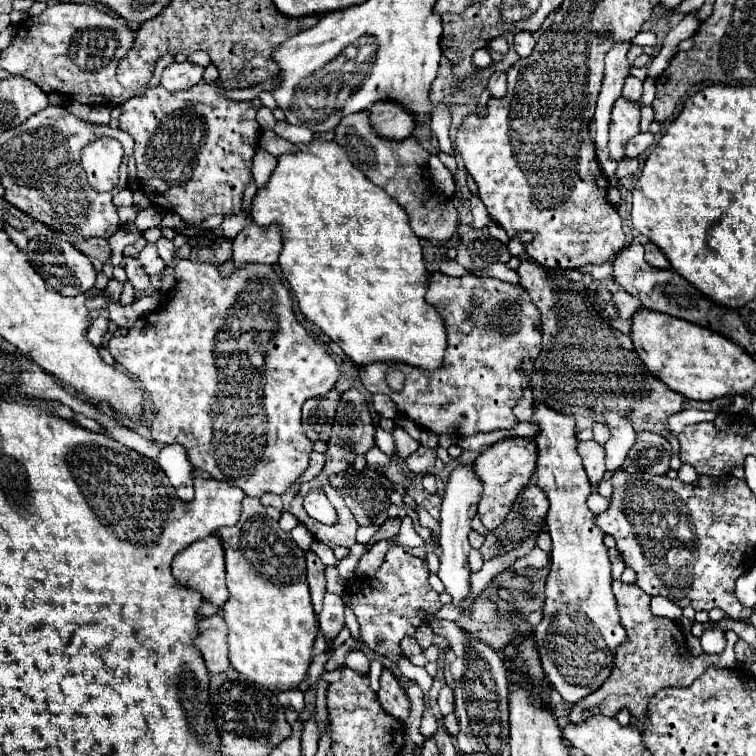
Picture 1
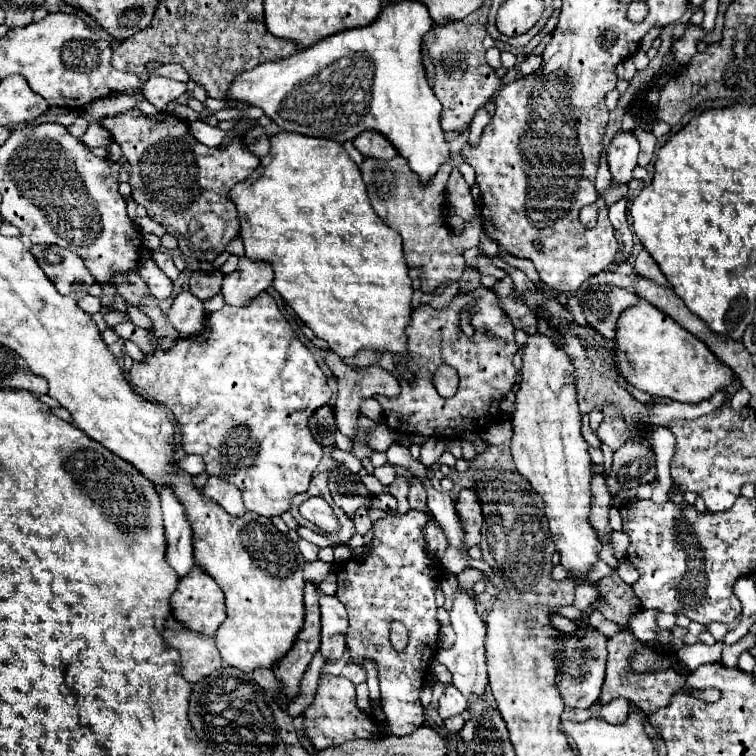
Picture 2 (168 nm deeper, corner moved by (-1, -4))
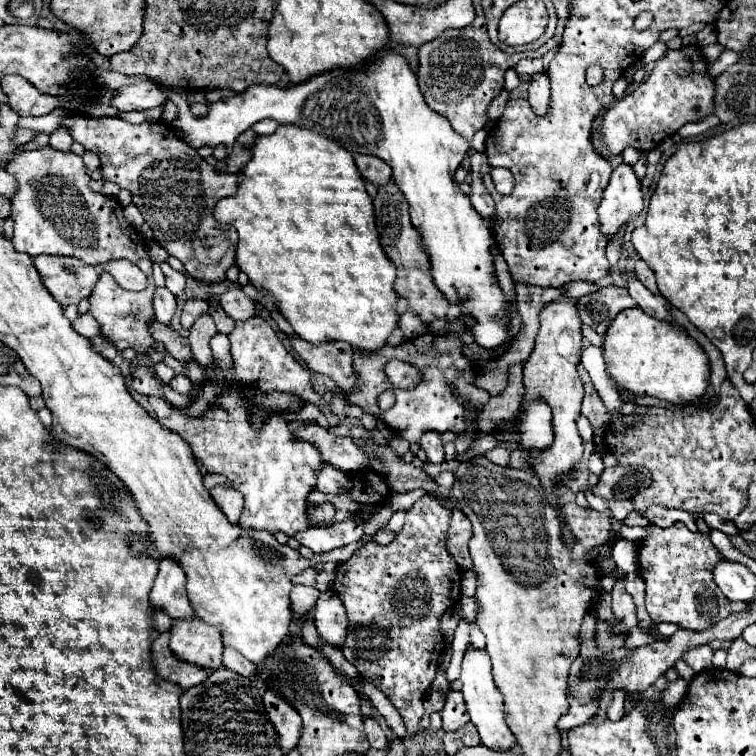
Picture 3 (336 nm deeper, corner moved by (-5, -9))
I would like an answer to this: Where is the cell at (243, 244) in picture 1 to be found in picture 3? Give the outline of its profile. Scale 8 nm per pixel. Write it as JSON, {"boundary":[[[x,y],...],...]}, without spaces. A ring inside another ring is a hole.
{"boundary":[[[227,291],[219,297],[219,303],[235,321],[245,321],[255,315],[255,301],[243,291]]]}

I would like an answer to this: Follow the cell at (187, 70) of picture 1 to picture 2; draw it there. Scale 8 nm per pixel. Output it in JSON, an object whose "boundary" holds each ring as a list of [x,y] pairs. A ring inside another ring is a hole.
{"boundary":[[[151,76],[141,94],[145,100],[149,100],[159,112],[165,112],[167,110],[167,104],[175,98],[179,98],[183,92],[187,90],[187,84],[183,82],[175,82],[171,78],[161,78],[161,76]]]}

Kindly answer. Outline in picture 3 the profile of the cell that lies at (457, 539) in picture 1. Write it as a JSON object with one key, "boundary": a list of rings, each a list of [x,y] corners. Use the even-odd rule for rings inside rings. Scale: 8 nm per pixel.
{"boundary":[[[473,645],[467,647],[465,657],[463,657],[463,665],[461,665],[461,683],[463,683],[463,697],[465,697],[465,705],[467,705],[467,713],[471,717],[471,721],[477,725],[479,735],[481,735],[481,743],[489,745],[489,749],[493,751],[505,751],[509,747],[515,745],[515,737],[511,733],[511,729],[505,723],[505,713],[503,713],[503,697],[499,693],[499,689],[493,683],[493,675],[491,675],[491,661],[487,657],[485,649],[477,649]]]}

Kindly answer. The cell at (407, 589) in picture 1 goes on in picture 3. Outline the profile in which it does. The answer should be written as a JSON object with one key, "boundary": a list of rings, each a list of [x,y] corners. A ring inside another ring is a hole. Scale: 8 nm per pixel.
{"boundary":[[[423,495],[407,511],[403,529],[395,533],[395,539],[389,545],[369,541],[365,547],[355,551],[345,563],[337,567],[337,577],[333,583],[333,591],[341,597],[349,617],[349,635],[341,651],[347,661],[355,665],[359,675],[371,681],[377,689],[381,689],[395,705],[395,709],[403,717],[409,737],[415,737],[419,733],[419,721],[425,713],[423,697],[435,679],[435,671],[445,649],[445,641],[439,631],[439,619],[461,595],[461,589],[451,589],[459,585],[461,569],[447,551],[449,523],[451,509],[445,507],[437,497]]]}

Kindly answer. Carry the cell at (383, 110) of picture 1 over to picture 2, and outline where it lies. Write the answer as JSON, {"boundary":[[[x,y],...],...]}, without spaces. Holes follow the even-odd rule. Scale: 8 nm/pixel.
{"boundary":[[[363,132],[353,140],[353,146],[365,156],[365,158],[379,158],[379,160],[389,160],[397,156],[397,150],[377,132]]]}

